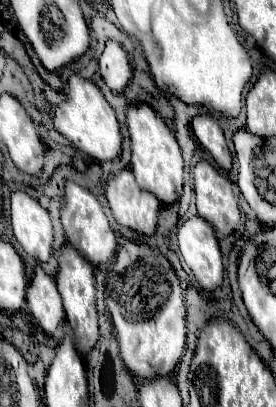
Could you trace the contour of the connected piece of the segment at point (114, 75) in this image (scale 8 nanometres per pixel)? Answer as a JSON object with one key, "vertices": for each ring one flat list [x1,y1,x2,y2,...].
{"vertices":[[107,40,105,50,99,58,99,72,105,80,105,84,113,92,123,92,125,86,131,80,131,64,127,52,121,48,119,42]]}

